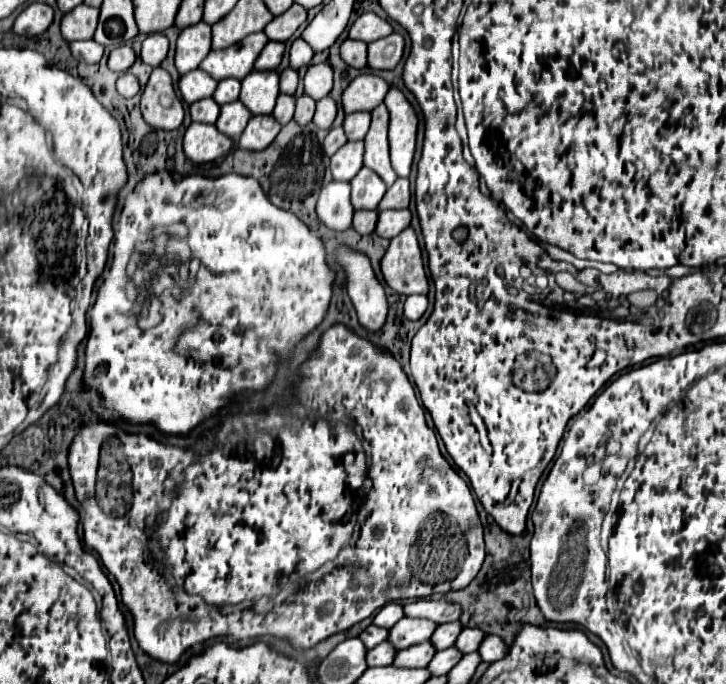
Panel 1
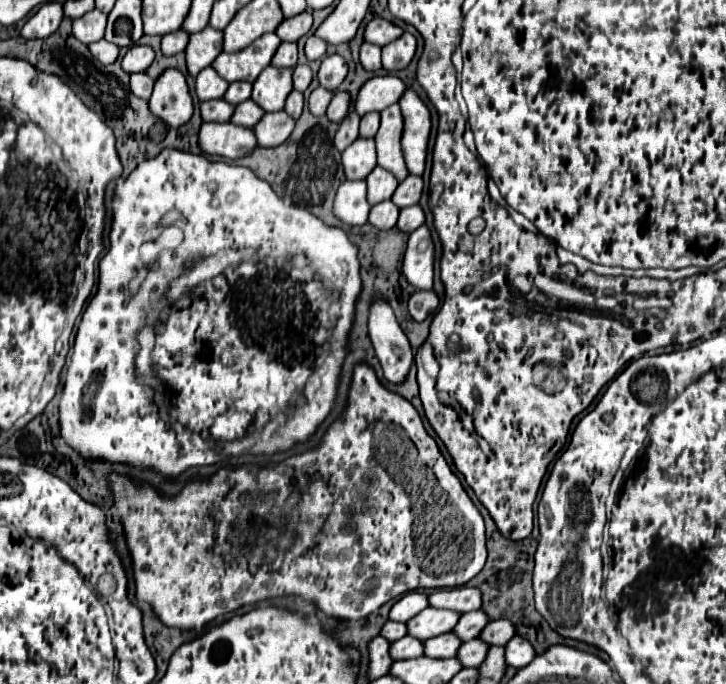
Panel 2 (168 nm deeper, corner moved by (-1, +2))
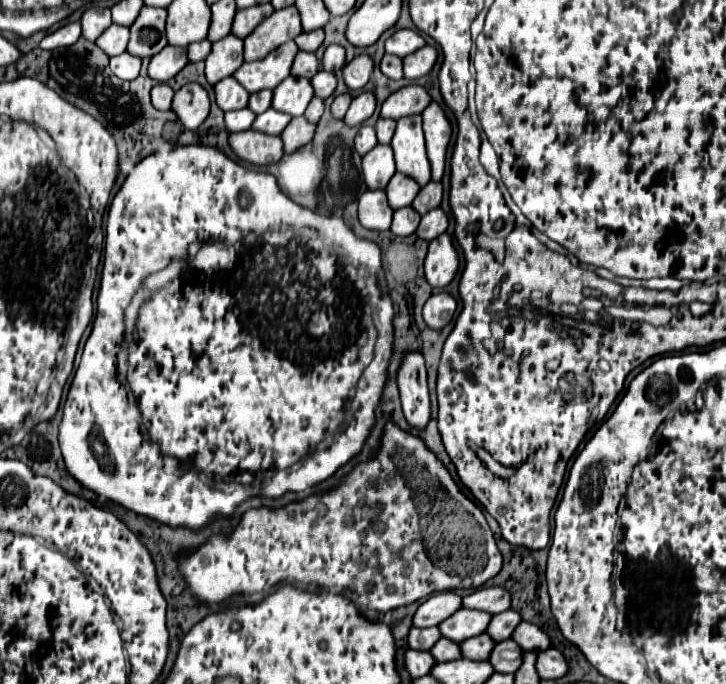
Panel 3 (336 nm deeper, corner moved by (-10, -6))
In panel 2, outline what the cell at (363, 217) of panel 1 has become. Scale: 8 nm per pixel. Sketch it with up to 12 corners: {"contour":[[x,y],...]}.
{"contour":[[393,201],[371,207],[369,223],[377,229],[393,229],[399,207]]}

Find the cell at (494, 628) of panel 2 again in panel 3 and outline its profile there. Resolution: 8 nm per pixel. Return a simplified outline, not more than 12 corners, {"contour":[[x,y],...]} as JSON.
{"contour":[[520,621],[512,639],[524,651],[550,647],[548,635],[528,621]]}

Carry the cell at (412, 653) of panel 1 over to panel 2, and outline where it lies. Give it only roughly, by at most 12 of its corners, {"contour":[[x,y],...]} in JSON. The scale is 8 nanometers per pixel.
{"contour":[[453,631],[425,641],[425,655],[457,657],[463,641]]}

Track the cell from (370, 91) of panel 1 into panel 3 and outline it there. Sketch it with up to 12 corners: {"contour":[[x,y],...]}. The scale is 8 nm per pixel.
{"contour":[[408,85],[388,95],[380,117],[418,115],[430,103],[424,87]]}

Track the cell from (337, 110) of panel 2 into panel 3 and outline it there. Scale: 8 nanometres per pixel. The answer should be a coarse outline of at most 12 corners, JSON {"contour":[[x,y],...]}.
{"contour":[[374,93],[356,95],[346,111],[348,127],[362,125],[376,109]]}

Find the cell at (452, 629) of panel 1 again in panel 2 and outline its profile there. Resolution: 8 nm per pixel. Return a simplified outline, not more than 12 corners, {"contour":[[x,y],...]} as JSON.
{"contour":[[483,611],[465,613],[453,631],[461,641],[479,637],[489,623]]}

